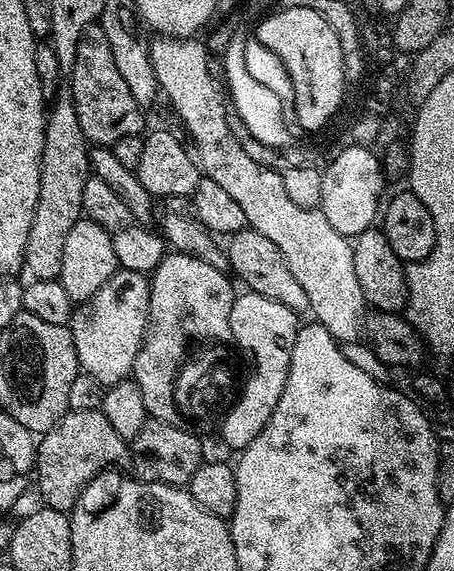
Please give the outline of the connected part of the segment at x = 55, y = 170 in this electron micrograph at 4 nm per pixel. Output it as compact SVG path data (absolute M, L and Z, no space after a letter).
M63 92L55 102L49 103L46 115L44 152L40 164L40 196L32 216L32 228L28 228L22 257L25 273L30 273L31 279L52 280L60 276L60 264L64 261L64 240L68 240L72 224L83 217L84 184L91 174L87 138L80 128L71 95Z

